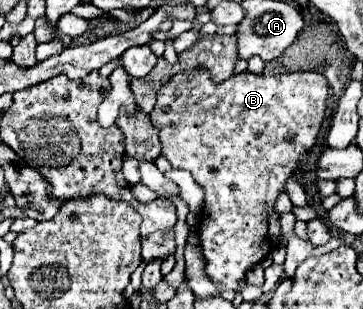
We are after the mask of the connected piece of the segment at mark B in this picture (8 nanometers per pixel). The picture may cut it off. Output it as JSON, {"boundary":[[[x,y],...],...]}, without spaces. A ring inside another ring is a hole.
{"boundary":[[[193,70],[193,74],[177,74],[173,76],[173,80],[161,88],[161,94],[157,98],[157,106],[153,110],[151,122],[153,126],[159,130],[159,140],[163,146],[163,156],[169,160],[169,164],[173,168],[183,168],[189,170],[191,176],[195,178],[195,182],[205,190],[205,208],[201,212],[201,222],[197,228],[197,234],[201,238],[201,254],[205,258],[205,274],[211,282],[215,284],[223,284],[225,290],[237,290],[239,282],[245,280],[245,272],[259,264],[261,258],[265,258],[279,242],[281,238],[281,226],[279,226],[279,214],[275,212],[273,204],[277,200],[277,196],[283,192],[285,180],[287,176],[291,176],[295,172],[295,168],[299,166],[301,154],[305,154],[307,150],[313,148],[323,116],[325,116],[325,108],[327,108],[327,94],[329,94],[329,86],[327,86],[327,78],[323,74],[317,72],[287,72],[287,74],[279,74],[279,76],[257,76],[251,72],[243,72],[243,74],[235,74],[231,78],[227,78],[225,82],[221,82],[219,86],[211,84],[209,74],[205,74],[205,70]]]}

